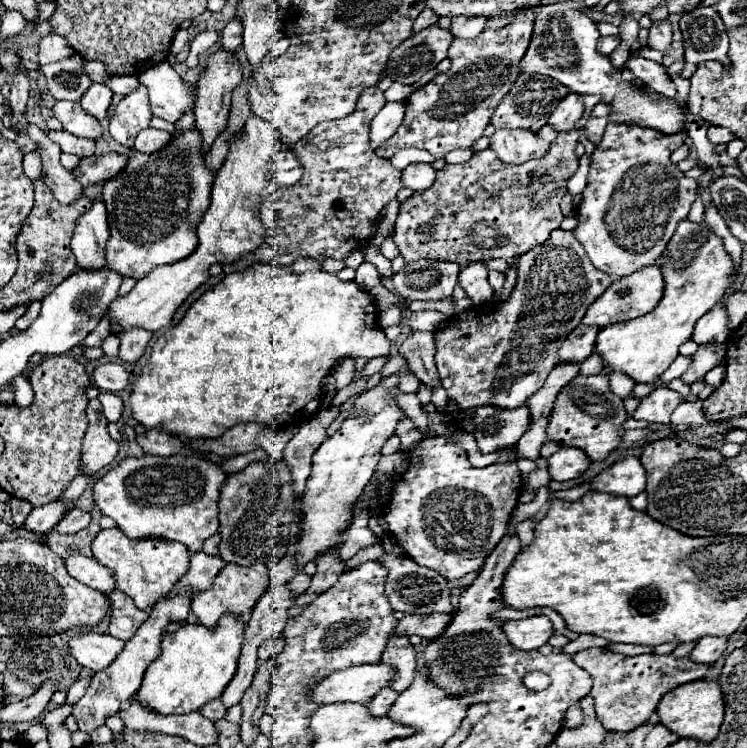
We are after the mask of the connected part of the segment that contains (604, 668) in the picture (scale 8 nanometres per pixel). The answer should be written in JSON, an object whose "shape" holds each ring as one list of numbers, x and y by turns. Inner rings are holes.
{"shape":[[588,648,574,654,574,662,584,668,594,684,592,696,596,702,596,718,608,732,628,732,644,724,652,712,656,710,660,698,686,682,694,682,706,676,708,666,690,662,688,658,656,656,656,654,640,654,640,656,624,656,614,654,606,648]]}

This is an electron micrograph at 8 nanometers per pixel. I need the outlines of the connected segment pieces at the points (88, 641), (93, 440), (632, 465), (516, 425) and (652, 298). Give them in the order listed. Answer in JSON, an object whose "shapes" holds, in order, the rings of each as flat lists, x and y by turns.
{"shapes":[[[82,632,80,636,70,640,70,648,74,658,94,672,108,668,114,658,120,654,120,640,110,634]],[[90,400,88,408,88,430,82,440,82,468,84,476,94,476,104,466,112,464,118,456,118,442,108,434,108,420,102,414,100,400]],[[630,456,630,458,618,460,602,474,598,474,590,488,606,494,614,494,614,496,632,498,646,488,646,474,640,460,636,456]],[[480,406,474,414,474,438,482,454,514,446,528,428,528,408,500,410]],[[658,264,642,266,642,268,638,268,636,272,614,280,614,282,610,284,610,288,590,304,590,308,586,310,586,314,584,314,584,318,580,320,580,324,582,324,582,326,598,326,598,328,604,328,604,326,614,324,614,322,632,320,632,318,636,318,636,316,642,316,644,312,650,312,650,310,660,302,662,292,664,292,662,268,660,268]]]}

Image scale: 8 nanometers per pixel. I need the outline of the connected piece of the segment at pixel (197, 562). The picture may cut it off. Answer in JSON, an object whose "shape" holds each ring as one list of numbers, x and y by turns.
{"shape":[[194,552,190,556,190,570,184,574,180,584,176,584,176,592,182,588,192,588,192,592,206,590,212,586,216,574,224,568,224,560,220,556,210,556,206,552]]}

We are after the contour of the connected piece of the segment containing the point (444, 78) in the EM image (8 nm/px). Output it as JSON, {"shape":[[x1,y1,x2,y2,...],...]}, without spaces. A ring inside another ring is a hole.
{"shape":[[518,12,516,16,502,14,488,18,484,32,480,32,476,38,454,38,448,50,448,58,452,62,450,70,438,74,426,86,410,94,404,102,406,112,401,126,394,136,376,150,376,155,390,158,394,150,415,147,428,150,436,158,444,158,456,148,470,148,478,138,484,136,492,112,518,78,518,62,530,44,532,26,532,12]]}

